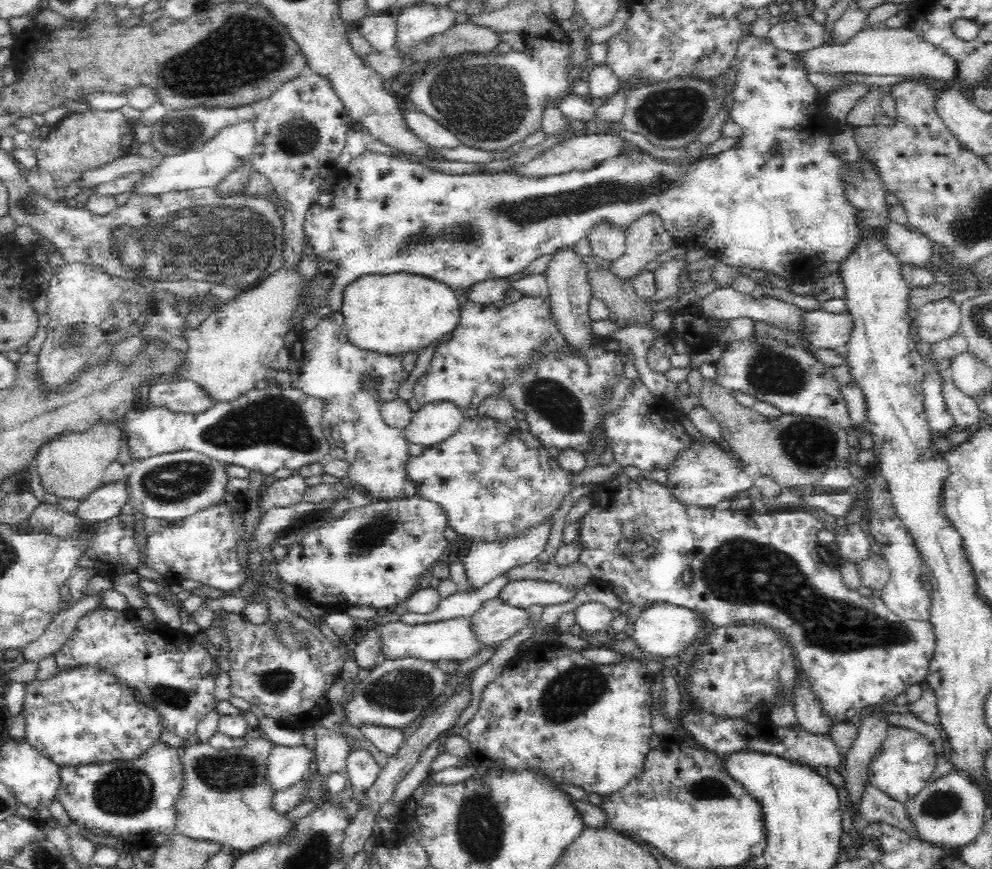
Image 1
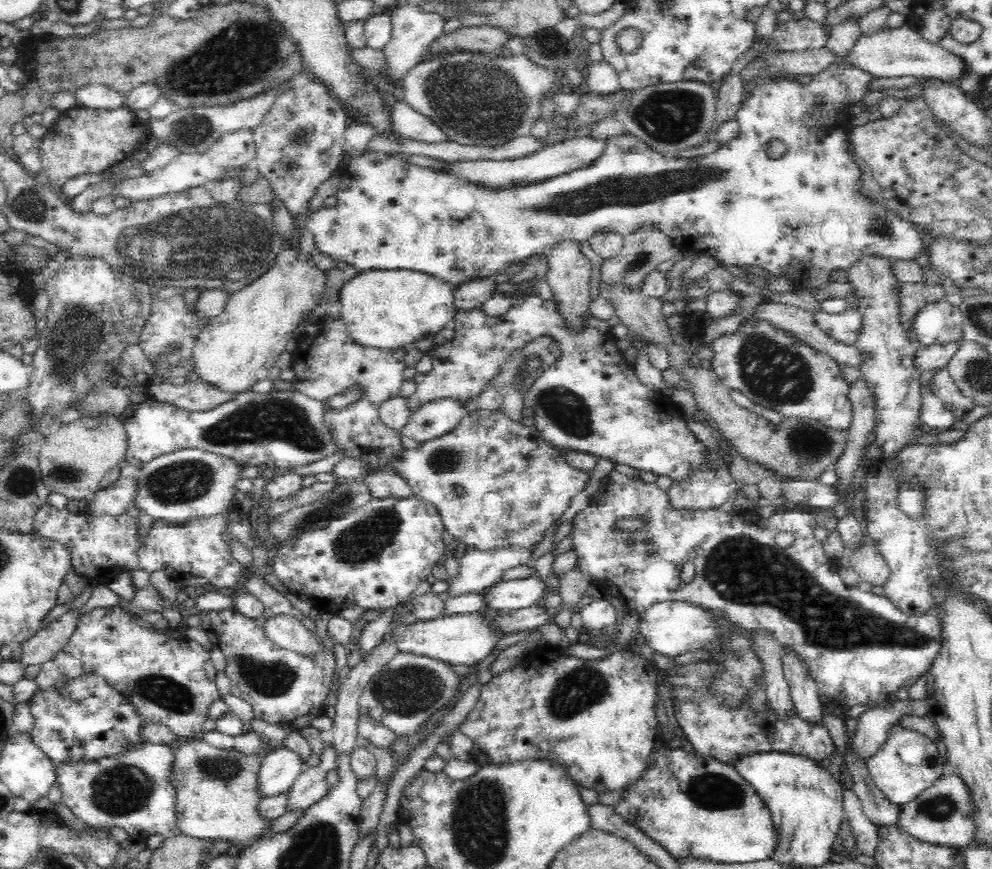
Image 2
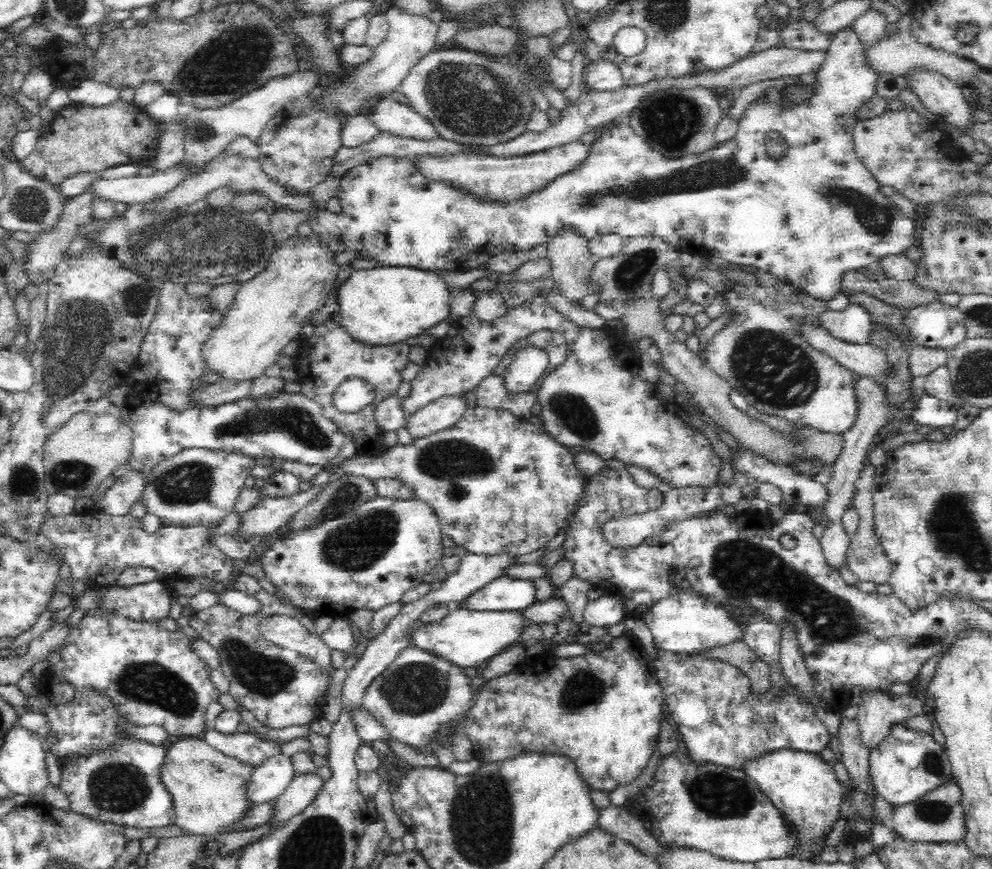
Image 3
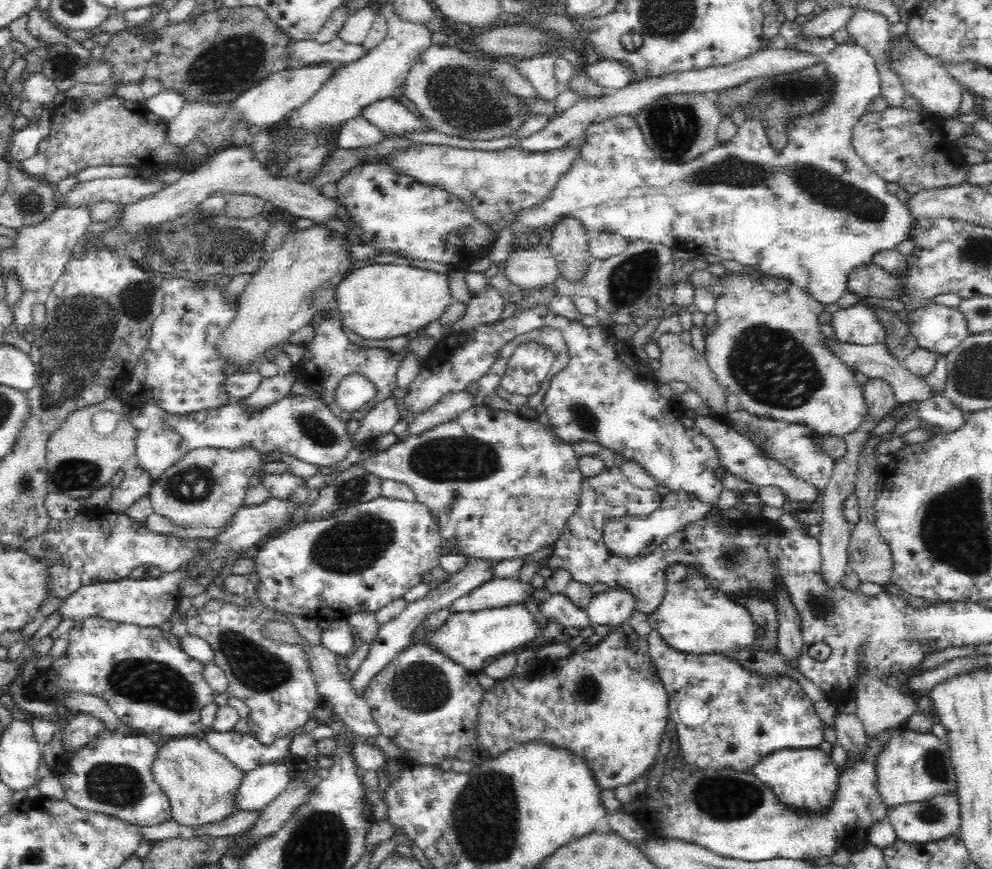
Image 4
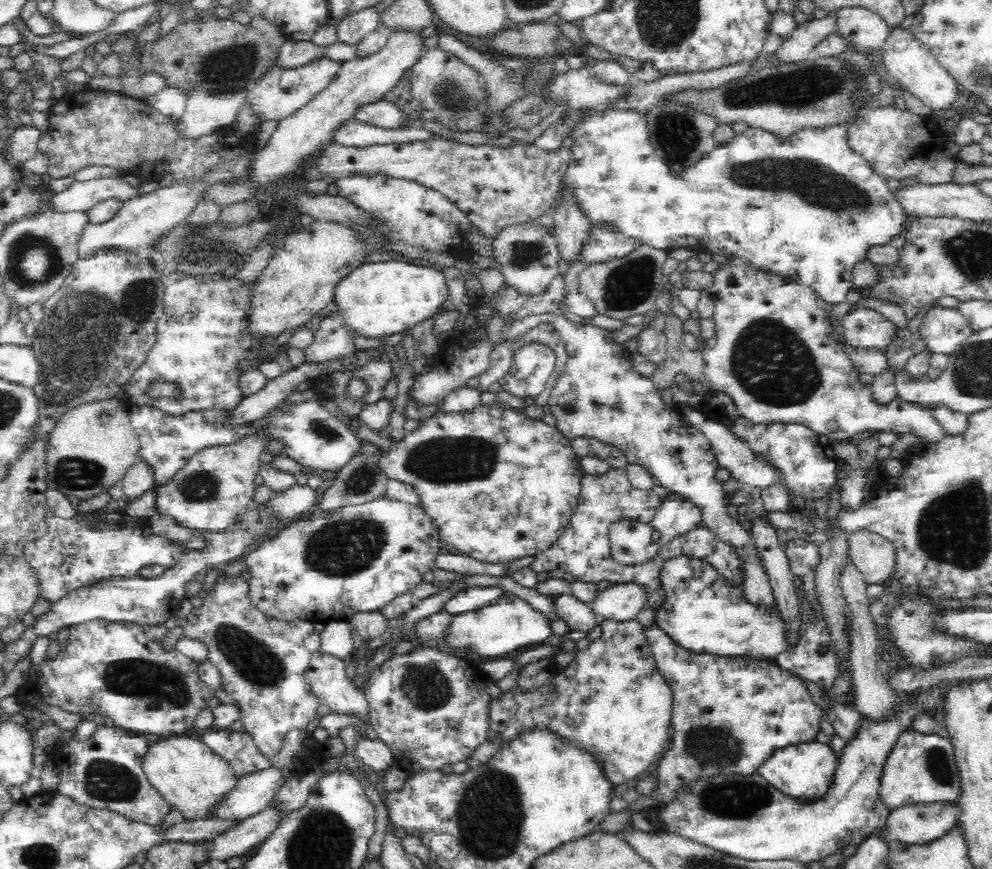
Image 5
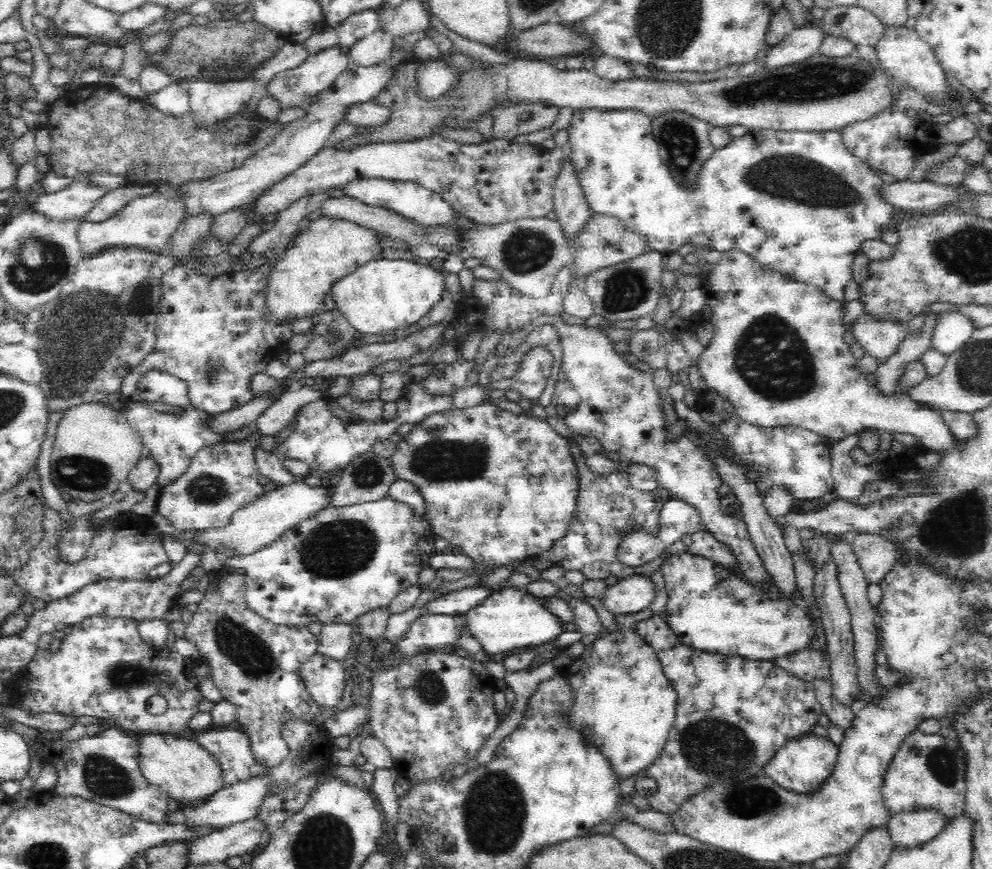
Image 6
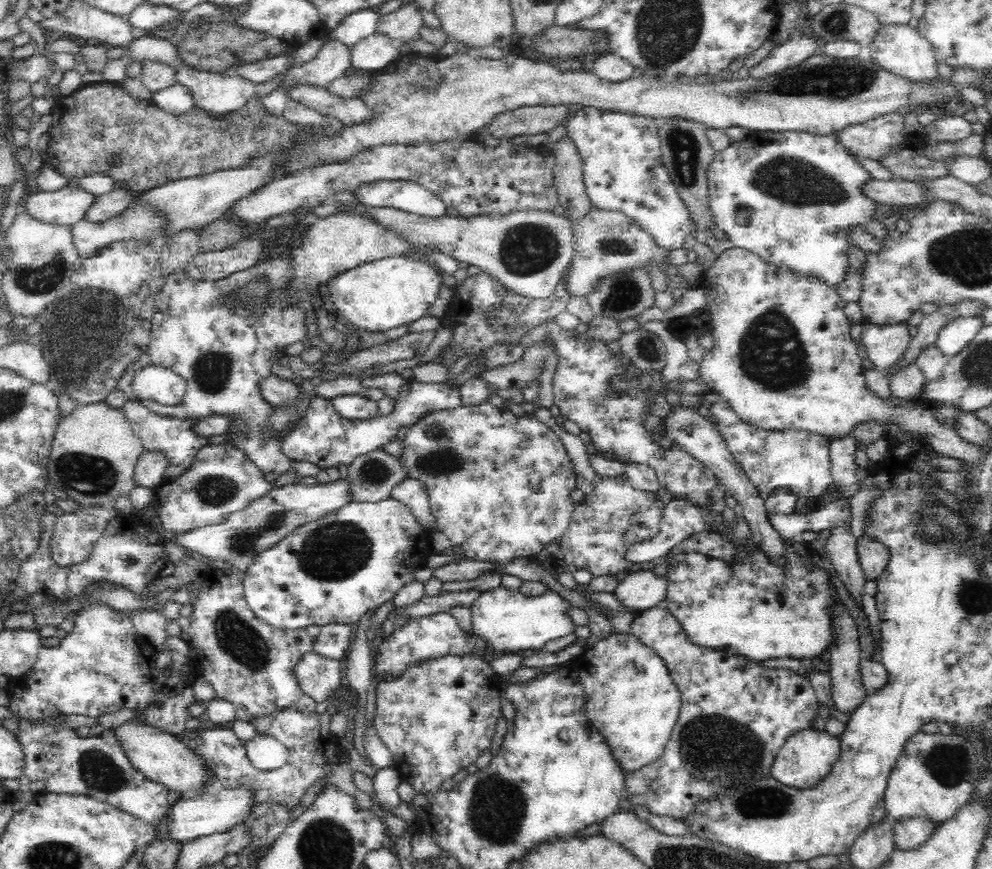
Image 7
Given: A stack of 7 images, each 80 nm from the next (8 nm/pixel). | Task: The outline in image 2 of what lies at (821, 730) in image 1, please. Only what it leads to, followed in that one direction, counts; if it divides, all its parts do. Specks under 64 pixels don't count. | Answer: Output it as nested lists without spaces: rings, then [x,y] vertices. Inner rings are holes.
[[[784,649],[781,660],[792,695],[795,716],[811,726],[822,725],[825,714],[824,707],[820,702],[816,683],[810,678],[806,667],[791,650]]]

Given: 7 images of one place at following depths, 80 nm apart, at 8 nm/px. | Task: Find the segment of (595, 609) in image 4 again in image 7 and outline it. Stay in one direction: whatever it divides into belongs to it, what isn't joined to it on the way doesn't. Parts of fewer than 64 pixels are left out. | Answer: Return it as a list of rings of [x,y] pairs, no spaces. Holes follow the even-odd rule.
[[[652,570],[629,573],[611,593],[621,608],[630,612],[634,610],[636,615],[630,632],[654,649],[663,660],[681,696],[679,717],[662,755],[638,771],[625,774],[627,799],[632,805],[644,806],[650,813],[674,819],[686,816],[706,797],[716,793],[728,795],[744,784],[756,783],[768,776],[776,754],[790,736],[812,727],[811,722],[818,716],[820,704],[807,677],[785,668],[764,667],[758,661],[696,647],[688,642],[676,620],[662,605],[667,594],[664,576],[656,575]]]

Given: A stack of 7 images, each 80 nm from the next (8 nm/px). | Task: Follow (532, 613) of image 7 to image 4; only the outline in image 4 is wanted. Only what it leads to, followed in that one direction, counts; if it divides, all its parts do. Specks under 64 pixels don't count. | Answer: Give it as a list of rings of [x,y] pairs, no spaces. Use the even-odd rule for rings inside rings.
[[[520,604],[478,612],[452,612],[435,630],[426,629],[422,644],[461,664],[469,672],[481,672],[489,660],[503,653],[512,653],[515,648],[541,636],[537,618],[533,619],[530,611]]]

